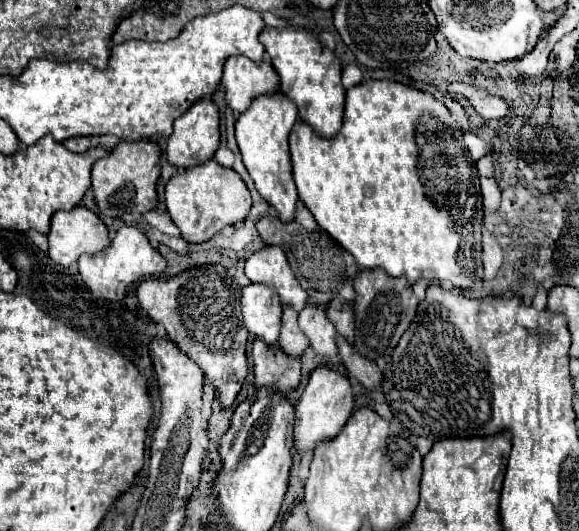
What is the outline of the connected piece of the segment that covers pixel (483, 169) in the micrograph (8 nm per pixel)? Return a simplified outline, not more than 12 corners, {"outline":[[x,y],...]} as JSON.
{"outline":[[485,156],[477,160],[481,177],[493,177],[493,158]]}

